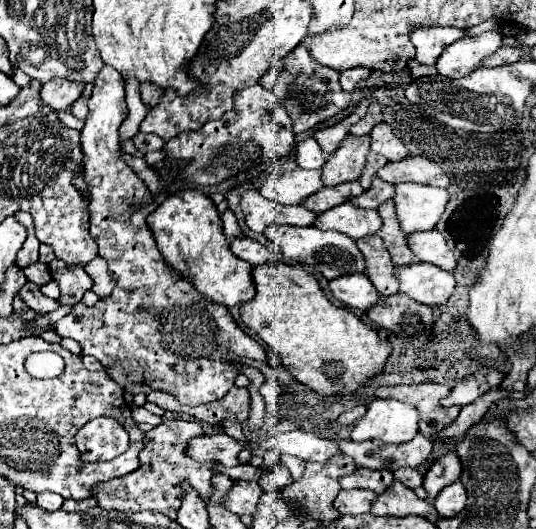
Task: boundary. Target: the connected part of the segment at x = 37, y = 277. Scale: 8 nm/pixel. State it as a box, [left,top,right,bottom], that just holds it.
[23,261,51,285]

